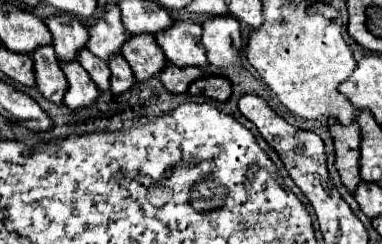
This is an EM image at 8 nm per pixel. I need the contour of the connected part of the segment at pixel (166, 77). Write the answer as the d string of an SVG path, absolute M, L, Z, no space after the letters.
M168 64L162 72L160 72L160 80L164 84L164 88L172 94L184 94L188 90L188 86L192 82L196 82L198 78L202 78L204 72L196 66L190 66L188 70L176 70L176 66Z

